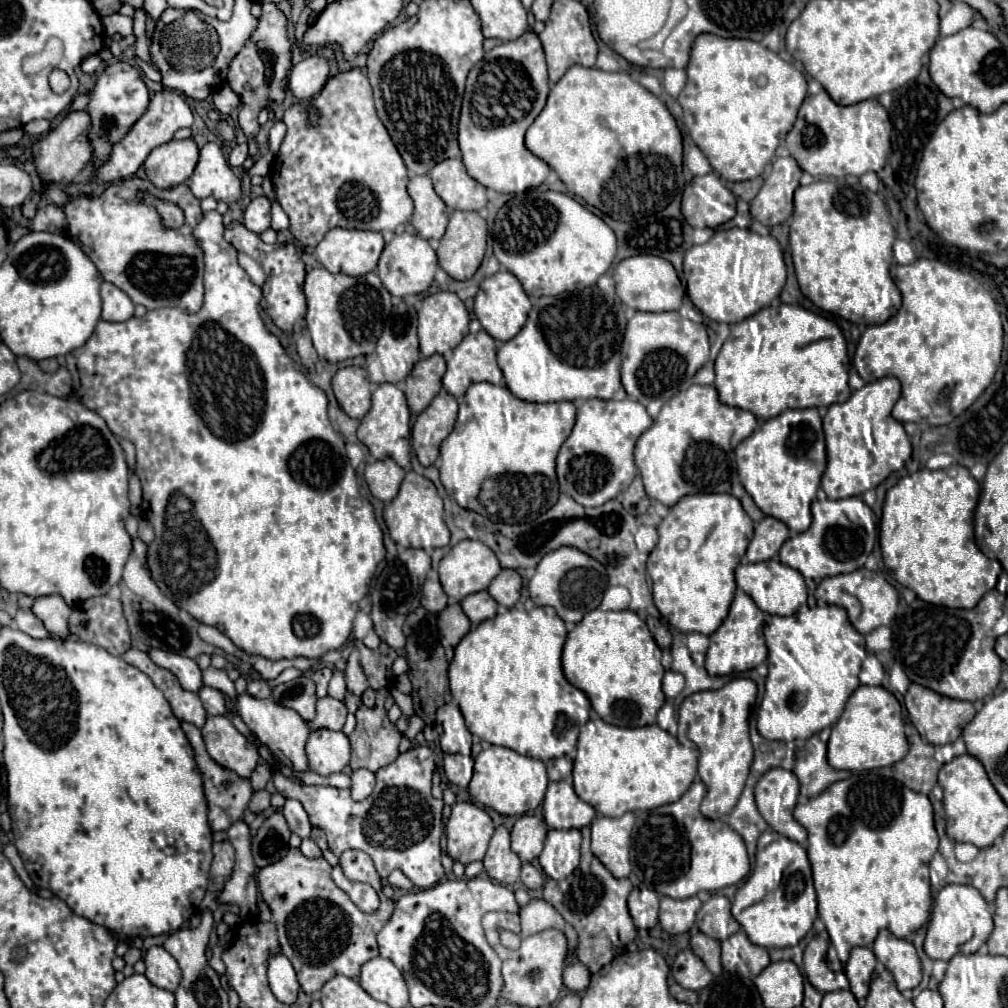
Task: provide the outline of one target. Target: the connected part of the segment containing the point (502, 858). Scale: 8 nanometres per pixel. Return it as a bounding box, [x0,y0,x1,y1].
[483,826,521,886]

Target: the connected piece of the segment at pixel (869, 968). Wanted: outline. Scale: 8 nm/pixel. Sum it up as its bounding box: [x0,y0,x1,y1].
[845,948,877,1002]

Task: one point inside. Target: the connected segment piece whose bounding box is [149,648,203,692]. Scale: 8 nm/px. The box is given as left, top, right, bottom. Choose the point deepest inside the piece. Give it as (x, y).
(188, 673)

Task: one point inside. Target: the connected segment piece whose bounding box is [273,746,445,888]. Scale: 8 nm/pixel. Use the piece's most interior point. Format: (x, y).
(399, 825)

